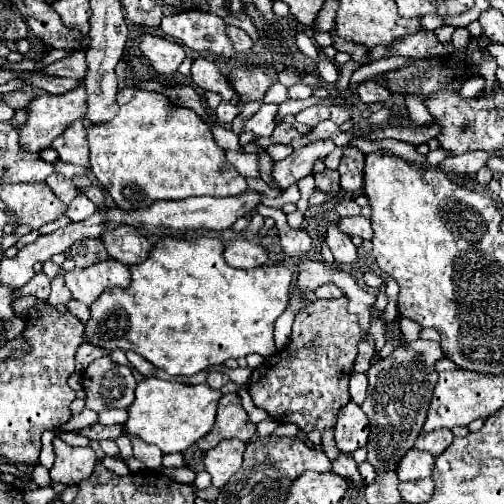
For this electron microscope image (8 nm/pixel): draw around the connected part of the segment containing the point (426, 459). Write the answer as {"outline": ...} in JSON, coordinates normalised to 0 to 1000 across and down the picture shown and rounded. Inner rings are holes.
{"outline":[[[819,889],[804,901],[804,913],[796,913],[796,937],[788,937],[788,944],[796,944],[796,956],[835,952],[855,944],[859,929],[863,929],[863,909],[851,897]]]}

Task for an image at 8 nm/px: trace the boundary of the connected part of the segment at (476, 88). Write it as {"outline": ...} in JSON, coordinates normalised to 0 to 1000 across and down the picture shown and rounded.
{"outline":[[[935,153],[923,161],[917,175],[911,181],[911,187],[923,194],[935,194],[950,187],[960,173],[960,155],[958,153]]]}

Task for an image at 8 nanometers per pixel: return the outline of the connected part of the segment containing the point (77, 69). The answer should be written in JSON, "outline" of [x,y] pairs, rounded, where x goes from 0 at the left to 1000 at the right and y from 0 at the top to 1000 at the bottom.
{"outline":[[[145,103],[145,111],[113,119],[81,139],[89,151],[117,151],[117,155],[153,155],[165,159],[173,147],[173,127],[169,127],[169,103]]]}

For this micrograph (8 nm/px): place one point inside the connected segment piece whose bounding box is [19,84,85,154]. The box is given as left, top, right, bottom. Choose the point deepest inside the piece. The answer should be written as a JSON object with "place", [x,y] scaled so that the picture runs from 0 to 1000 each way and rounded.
{"place":[95,228]}

